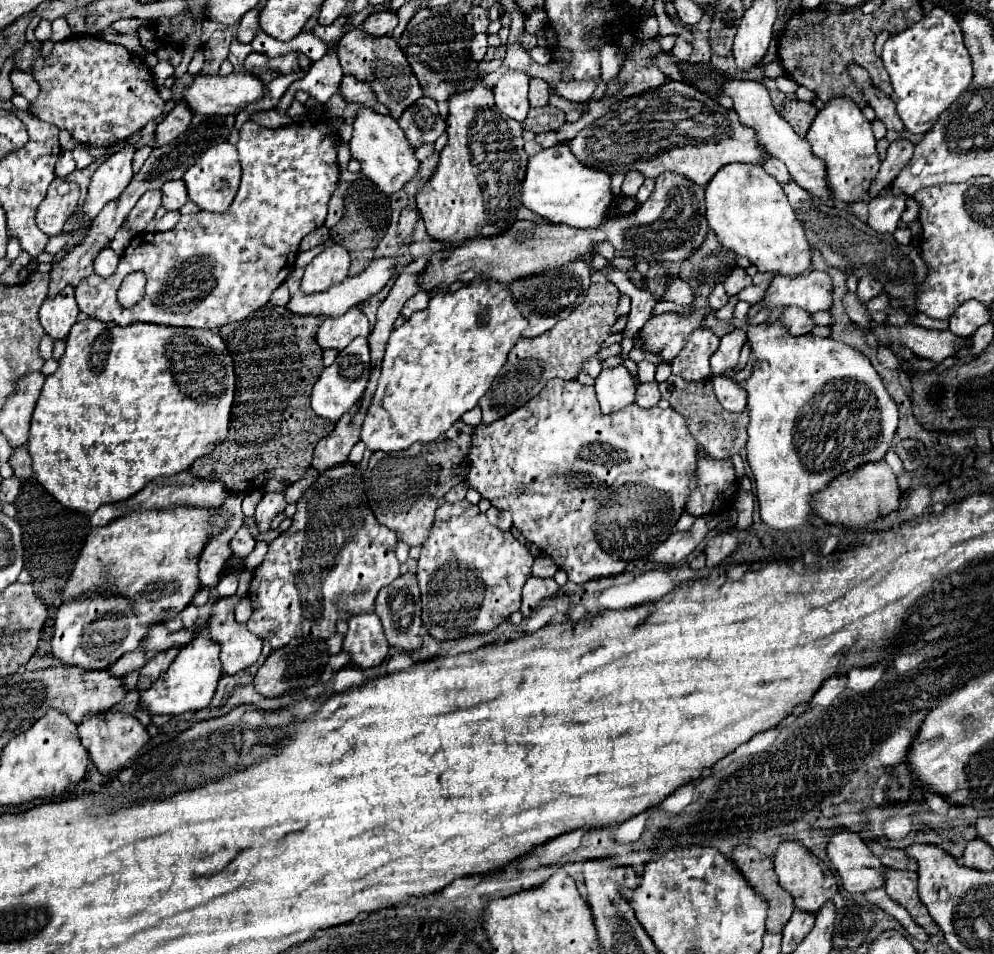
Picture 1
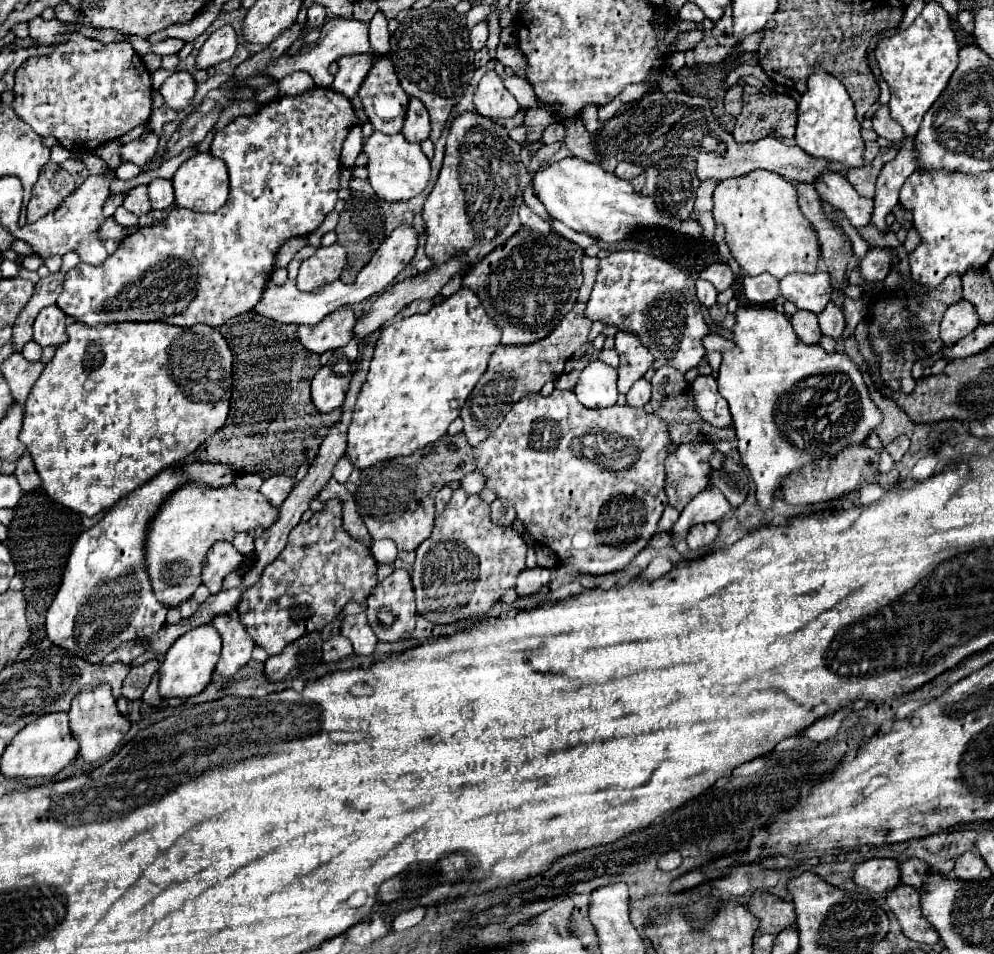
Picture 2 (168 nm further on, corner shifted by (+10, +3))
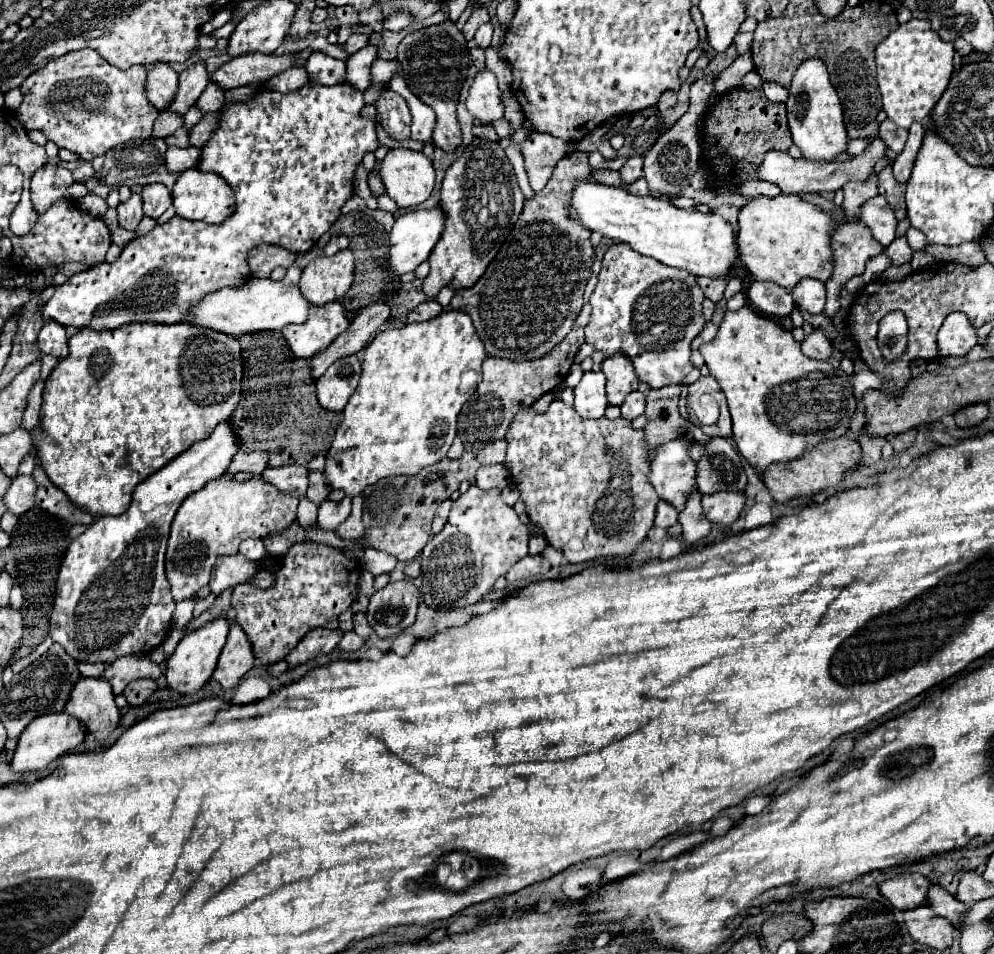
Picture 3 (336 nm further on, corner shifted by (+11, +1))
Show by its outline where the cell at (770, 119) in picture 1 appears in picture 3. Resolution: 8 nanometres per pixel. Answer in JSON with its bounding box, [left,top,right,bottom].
[861,195,897,247]

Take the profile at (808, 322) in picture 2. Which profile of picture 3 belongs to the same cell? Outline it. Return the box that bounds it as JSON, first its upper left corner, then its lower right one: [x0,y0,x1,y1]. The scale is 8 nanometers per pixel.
[801,329,833,361]

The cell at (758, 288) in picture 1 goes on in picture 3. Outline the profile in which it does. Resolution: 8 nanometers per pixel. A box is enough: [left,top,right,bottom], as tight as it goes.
[749,281,795,317]

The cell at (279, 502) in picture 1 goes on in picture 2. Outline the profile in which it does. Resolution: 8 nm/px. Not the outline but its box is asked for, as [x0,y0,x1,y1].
[260,475,292,507]

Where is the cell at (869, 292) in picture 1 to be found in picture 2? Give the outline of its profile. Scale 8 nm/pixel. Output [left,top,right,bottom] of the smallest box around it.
[860,249,890,283]

